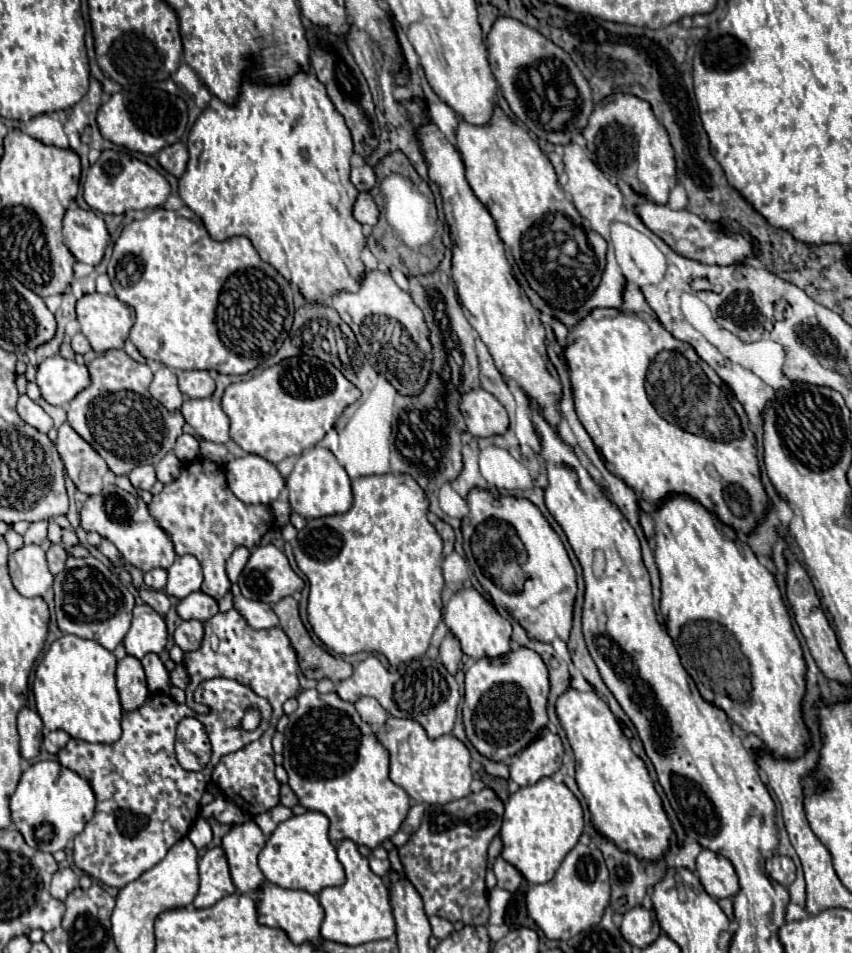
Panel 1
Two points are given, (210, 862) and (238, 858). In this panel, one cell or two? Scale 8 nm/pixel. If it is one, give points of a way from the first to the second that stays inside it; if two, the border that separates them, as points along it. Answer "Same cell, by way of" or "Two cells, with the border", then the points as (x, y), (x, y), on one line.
Two cells, with the border (222, 847), (224, 849), (225, 855), (227, 856), (231, 879), (233, 880), (235, 887), (238, 889), (238, 892)

